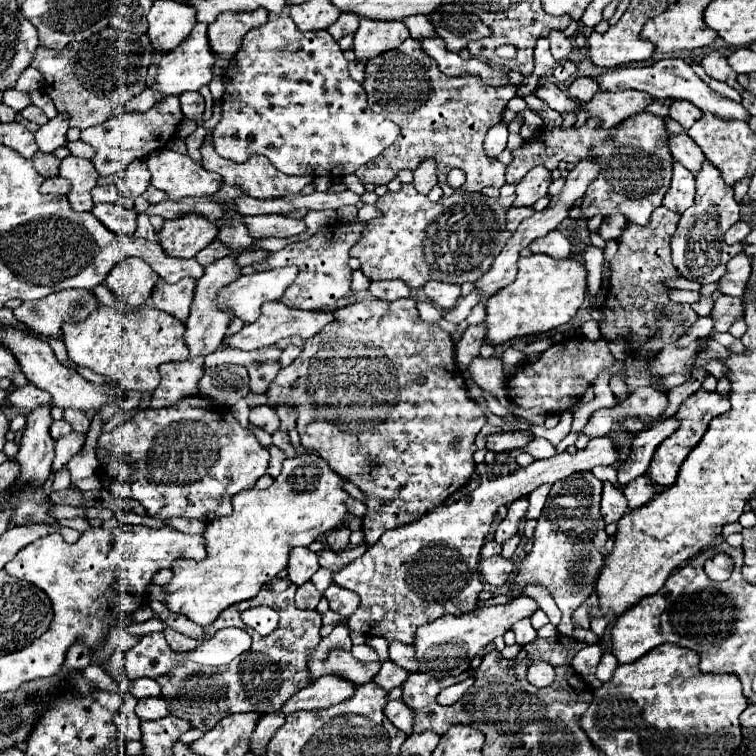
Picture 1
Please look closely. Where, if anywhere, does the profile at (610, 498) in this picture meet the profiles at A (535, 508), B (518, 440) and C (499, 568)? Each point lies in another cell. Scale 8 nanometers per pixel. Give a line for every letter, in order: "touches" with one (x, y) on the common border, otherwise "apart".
A: apart
B: apart
C: apart

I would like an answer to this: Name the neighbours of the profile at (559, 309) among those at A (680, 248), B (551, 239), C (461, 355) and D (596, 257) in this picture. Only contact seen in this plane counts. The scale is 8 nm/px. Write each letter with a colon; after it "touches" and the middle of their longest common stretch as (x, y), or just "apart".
A: apart
B: touches (550, 255)
C: touches (485, 331)
D: touches (586, 276)

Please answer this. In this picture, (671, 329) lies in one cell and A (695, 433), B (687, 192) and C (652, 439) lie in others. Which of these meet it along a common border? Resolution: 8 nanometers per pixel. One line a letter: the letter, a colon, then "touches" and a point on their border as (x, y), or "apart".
A: apart
B: touches (671, 209)
C: apart

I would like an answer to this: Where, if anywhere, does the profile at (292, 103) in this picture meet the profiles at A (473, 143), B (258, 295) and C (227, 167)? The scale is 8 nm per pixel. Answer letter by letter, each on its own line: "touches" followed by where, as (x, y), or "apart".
A: touches (386, 117)
B: apart
C: touches (230, 159)

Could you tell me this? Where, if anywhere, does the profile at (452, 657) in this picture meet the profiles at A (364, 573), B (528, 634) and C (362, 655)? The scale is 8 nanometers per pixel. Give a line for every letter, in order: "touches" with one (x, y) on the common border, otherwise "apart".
A: touches (436, 619)
B: touches (519, 620)
C: apart

